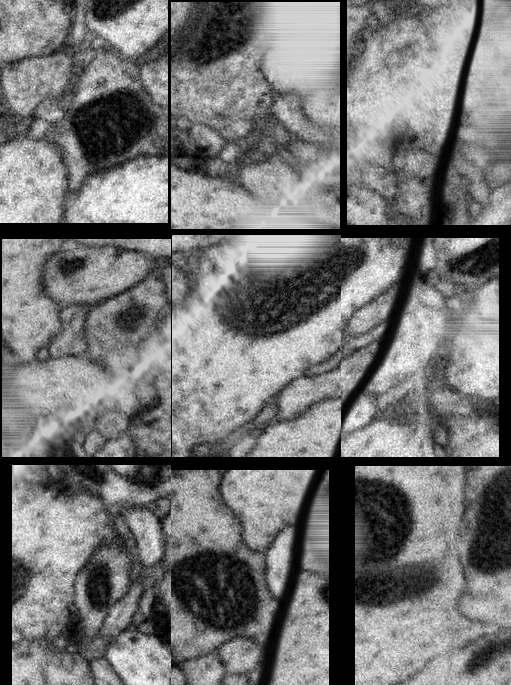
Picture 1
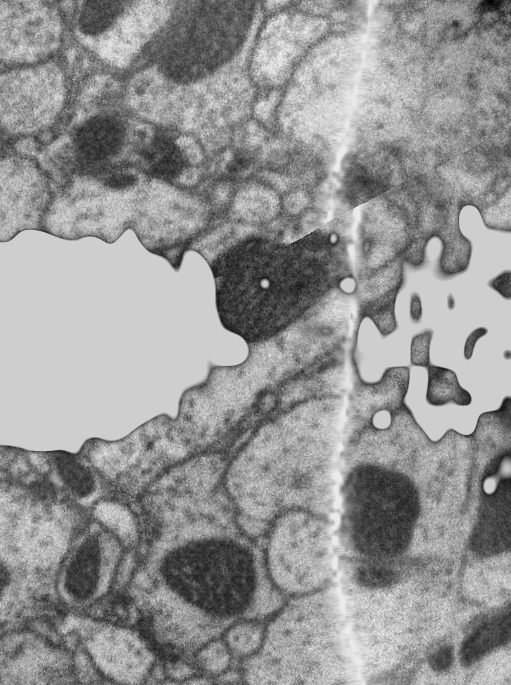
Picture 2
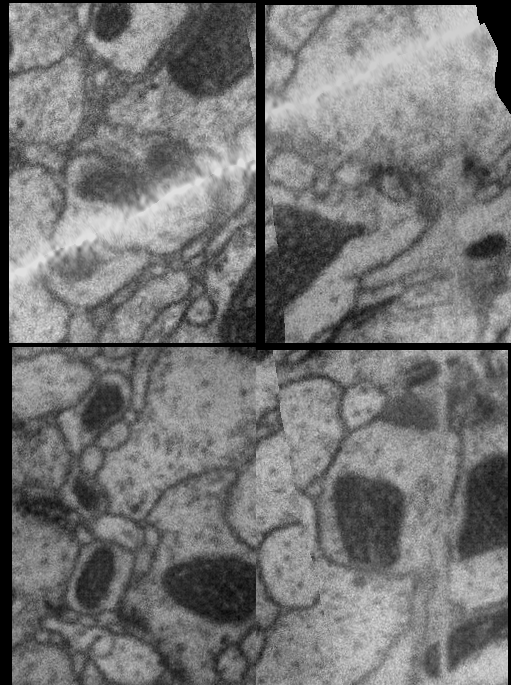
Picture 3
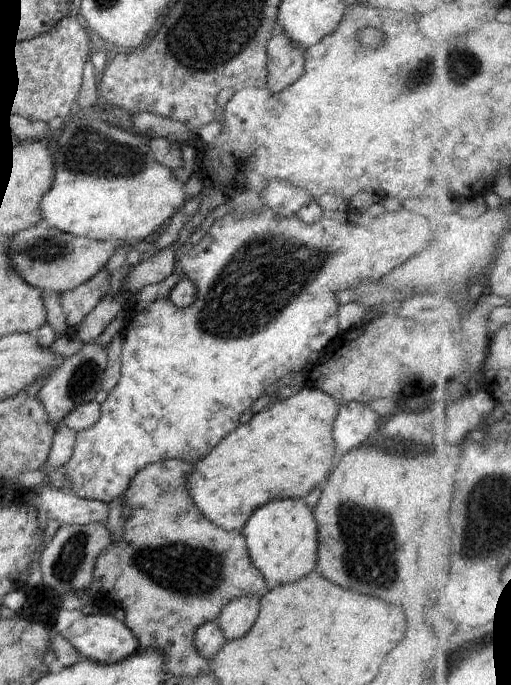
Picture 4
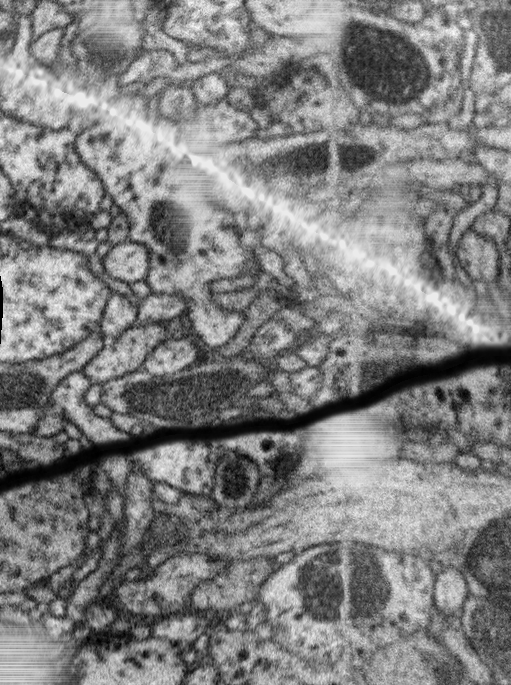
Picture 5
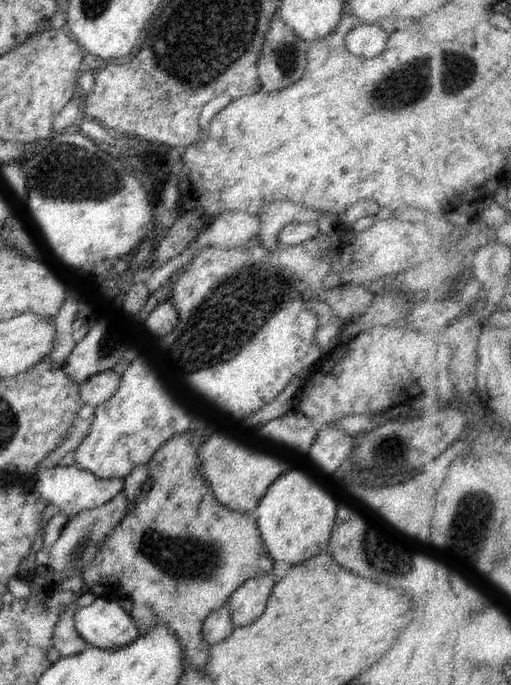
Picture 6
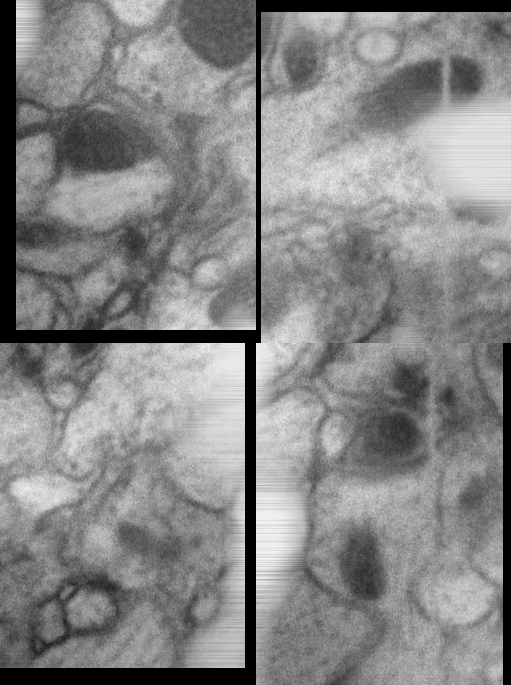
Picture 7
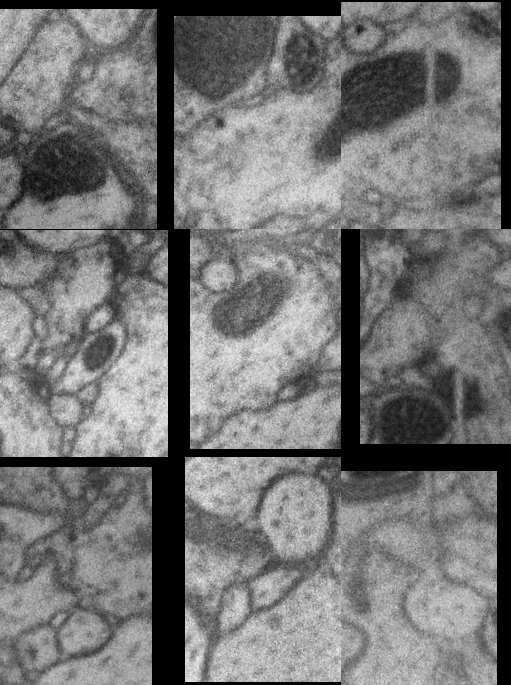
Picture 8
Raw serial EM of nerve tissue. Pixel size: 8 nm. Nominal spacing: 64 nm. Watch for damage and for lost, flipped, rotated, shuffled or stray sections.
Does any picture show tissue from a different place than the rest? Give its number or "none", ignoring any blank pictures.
5

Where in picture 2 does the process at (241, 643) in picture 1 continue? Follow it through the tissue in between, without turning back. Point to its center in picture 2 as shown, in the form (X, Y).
(243, 640)

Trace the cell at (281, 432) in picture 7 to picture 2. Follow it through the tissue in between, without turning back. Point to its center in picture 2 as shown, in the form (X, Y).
(305, 460)

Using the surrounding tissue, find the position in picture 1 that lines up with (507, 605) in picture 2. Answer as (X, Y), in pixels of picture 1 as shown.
(505, 622)

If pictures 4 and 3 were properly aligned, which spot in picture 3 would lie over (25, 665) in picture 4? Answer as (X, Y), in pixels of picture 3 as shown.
(50, 683)

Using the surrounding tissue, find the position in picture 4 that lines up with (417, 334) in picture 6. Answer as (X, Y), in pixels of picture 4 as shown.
(427, 322)

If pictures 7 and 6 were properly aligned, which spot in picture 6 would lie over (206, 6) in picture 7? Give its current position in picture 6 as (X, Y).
(181, 30)

